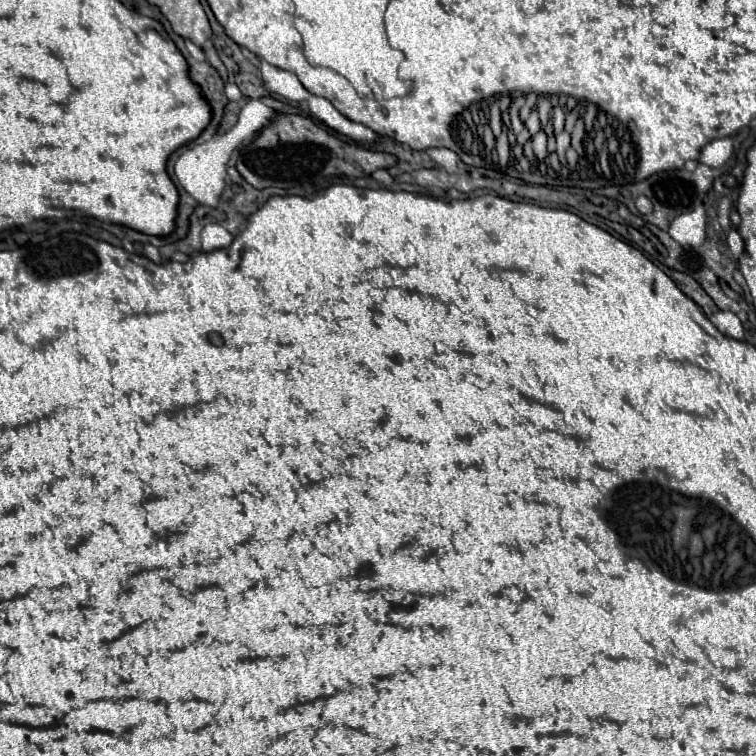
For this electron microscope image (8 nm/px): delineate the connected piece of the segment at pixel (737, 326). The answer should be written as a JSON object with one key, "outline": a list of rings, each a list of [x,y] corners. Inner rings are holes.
{"outline":[[[717,312],[717,314],[713,314],[711,318],[709,318],[713,324],[715,324],[715,328],[721,332],[721,334],[725,334],[725,336],[729,336],[729,338],[735,338],[735,340],[743,340],[743,336],[745,336],[745,330],[743,330],[743,324],[741,324],[741,320],[737,318],[737,314],[733,314],[733,312]]]}

